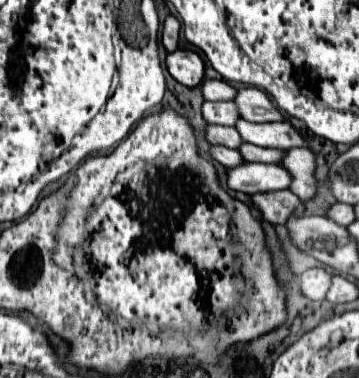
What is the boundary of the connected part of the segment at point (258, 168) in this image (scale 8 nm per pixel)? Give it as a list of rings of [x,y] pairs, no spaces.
[[[244,163],[240,167],[228,169],[228,187],[248,195],[282,191],[292,183],[292,175],[278,165],[268,163]]]

